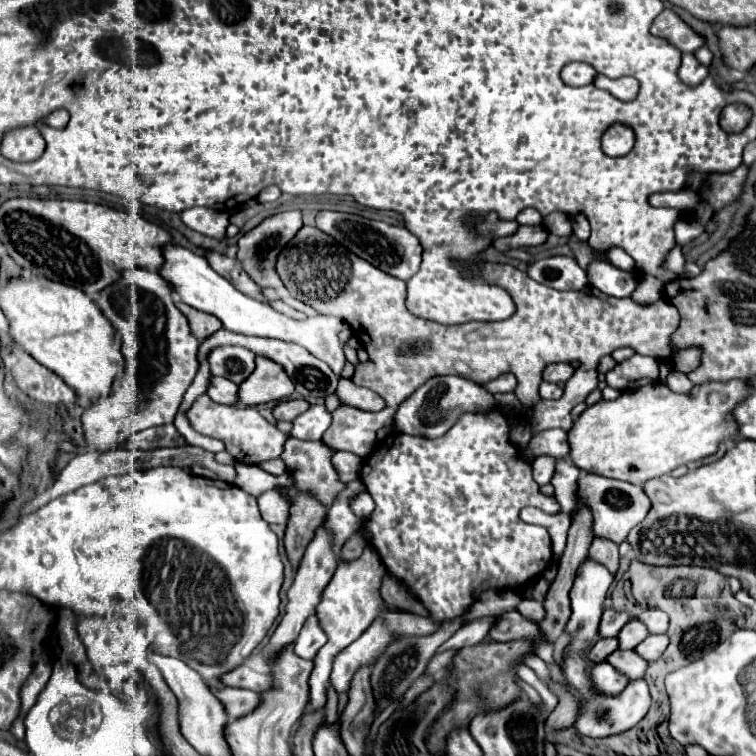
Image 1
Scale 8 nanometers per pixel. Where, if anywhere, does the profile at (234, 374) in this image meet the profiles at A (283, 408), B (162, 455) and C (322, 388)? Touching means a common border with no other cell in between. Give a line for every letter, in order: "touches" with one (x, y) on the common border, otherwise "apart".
A: apart
B: apart
C: touches (224, 345)

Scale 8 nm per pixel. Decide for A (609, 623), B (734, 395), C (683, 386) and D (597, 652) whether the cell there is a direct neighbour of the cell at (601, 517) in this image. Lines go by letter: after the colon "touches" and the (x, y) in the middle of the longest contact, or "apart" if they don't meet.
A: apart
B: touches (612, 477)
C: apart
D: apart

